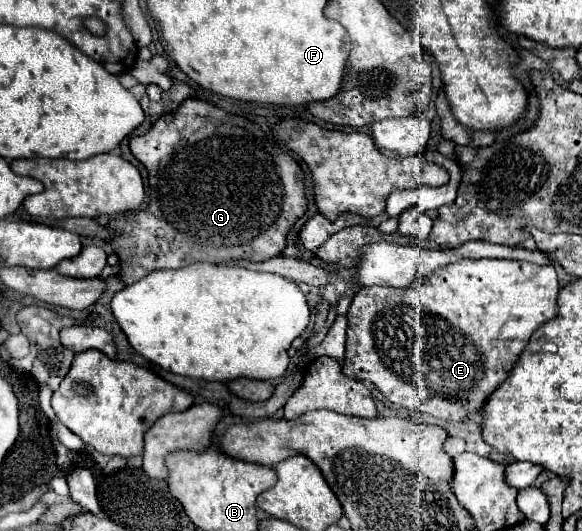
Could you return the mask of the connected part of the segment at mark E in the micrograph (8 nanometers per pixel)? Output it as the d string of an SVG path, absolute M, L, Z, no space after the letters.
M466 259L432 273L424 281L416 279L408 289L362 287L346 315L348 331L342 371L352 379L370 381L390 403L410 411L444 421L466 421L470 417L482 421L488 395L508 379L532 333L558 315L558 293L560 285L552 265L540 267L502 259Z

